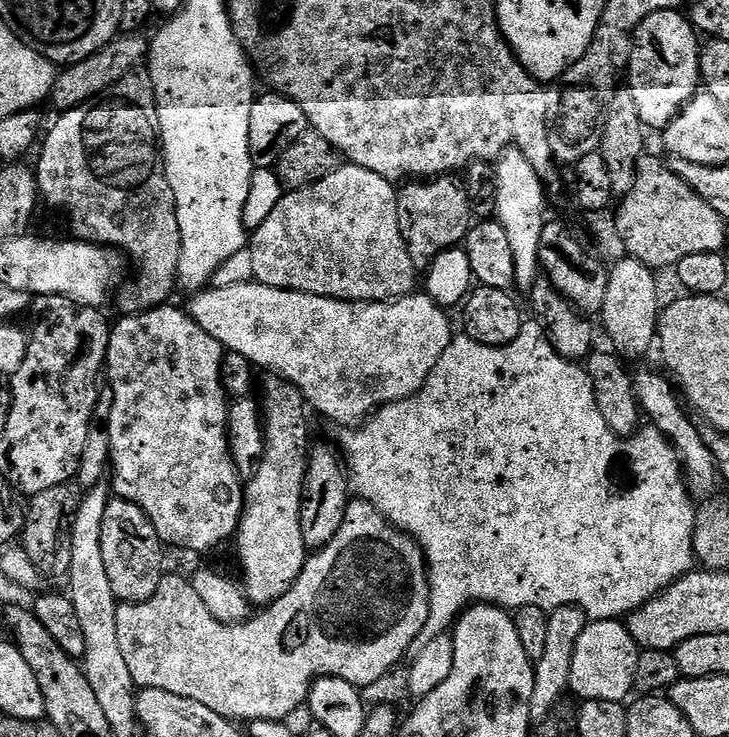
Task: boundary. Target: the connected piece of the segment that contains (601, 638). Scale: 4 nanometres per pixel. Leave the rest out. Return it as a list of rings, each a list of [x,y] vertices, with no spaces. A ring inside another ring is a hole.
[[[594,620],[585,623],[572,655],[568,679],[571,691],[576,691],[581,701],[627,701],[627,696],[632,696],[634,692],[634,670],[638,666],[641,651],[640,645],[628,633],[627,623],[620,620]]]

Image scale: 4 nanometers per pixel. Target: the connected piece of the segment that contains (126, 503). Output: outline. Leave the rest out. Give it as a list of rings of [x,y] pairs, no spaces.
[[[109,499],[105,517],[102,518],[101,550],[106,574],[109,575],[110,586],[113,587],[117,601],[140,604],[155,594],[166,575],[166,548],[152,524],[152,519],[133,500]]]

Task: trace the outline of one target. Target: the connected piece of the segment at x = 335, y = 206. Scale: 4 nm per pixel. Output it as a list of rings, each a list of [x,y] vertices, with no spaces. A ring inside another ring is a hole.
[[[345,163],[343,166],[335,168],[330,174],[321,176],[310,186],[284,194],[277,205],[274,206],[270,216],[251,233],[250,249],[253,254],[255,279],[266,286],[285,288],[295,292],[309,292],[315,296],[329,296],[335,300],[350,300],[353,302],[387,302],[398,300],[401,296],[413,295],[417,291],[416,275],[418,275],[418,269],[410,258],[410,254],[404,246],[404,236],[400,233],[396,193],[397,189],[394,187],[393,181],[374,174],[374,170],[366,170],[357,164]]]

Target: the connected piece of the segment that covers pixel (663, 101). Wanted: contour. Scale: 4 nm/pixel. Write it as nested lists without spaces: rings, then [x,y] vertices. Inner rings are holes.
[[[683,11],[655,12],[646,18],[634,33],[631,59],[626,65],[632,79],[630,93],[637,103],[637,112],[645,129],[663,130],[692,101],[702,84],[698,33]],[[684,15],[684,16],[683,16]]]

